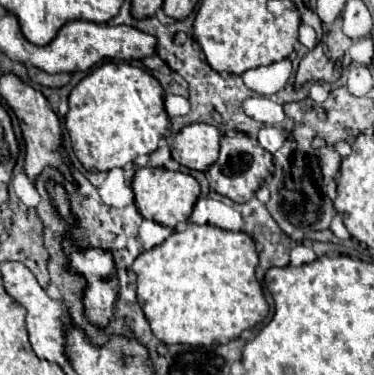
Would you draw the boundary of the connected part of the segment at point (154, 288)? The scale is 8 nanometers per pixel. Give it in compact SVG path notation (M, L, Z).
M188 224L160 246L142 252L132 270L138 276L138 304L154 336L166 344L226 344L268 316L262 286L256 280L258 252L244 232Z

